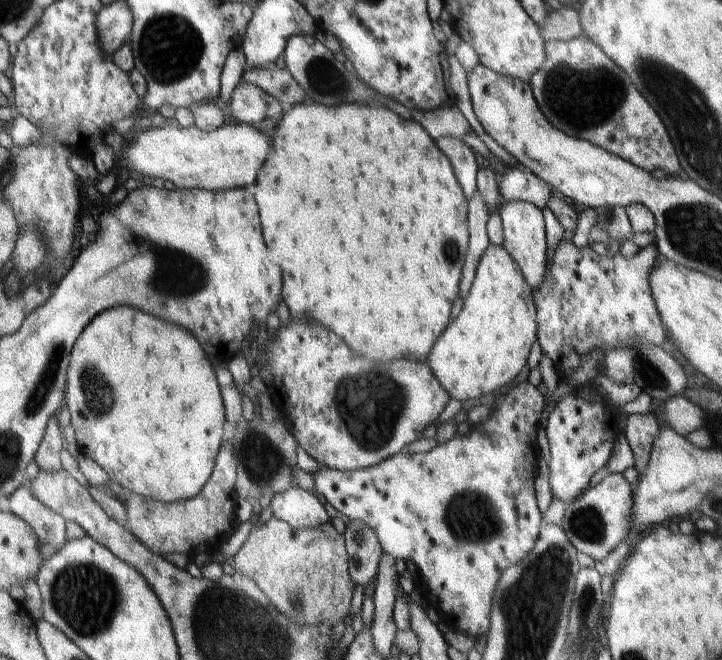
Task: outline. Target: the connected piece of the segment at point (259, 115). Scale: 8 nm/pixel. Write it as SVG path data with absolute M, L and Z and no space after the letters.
M240 81L230 98L230 108L234 118L243 125L258 126L262 120L278 119L283 112L276 98L266 94L262 88Z

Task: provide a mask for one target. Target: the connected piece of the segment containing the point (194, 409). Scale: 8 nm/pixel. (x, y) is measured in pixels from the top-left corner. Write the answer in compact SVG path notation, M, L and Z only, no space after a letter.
M127 305L122 306L122 308L108 309L97 314L90 321L90 324L86 325L73 346L67 368L64 398L66 399L66 408L72 416L71 425L75 430L79 452L95 460L98 466L108 474L110 481L120 484L122 488L140 496L145 496L147 499L154 499L163 503L174 503L198 496L204 485L210 480L219 448L223 442L224 432L222 430L224 422L226 422L225 408L221 388L216 381L216 374L212 370L210 362L200 352L200 344L198 344L197 338L192 336L189 330L180 328L176 324L170 324L170 322L164 322L164 320L158 320L151 314L146 314L141 310L136 310L136 308L128 308Z

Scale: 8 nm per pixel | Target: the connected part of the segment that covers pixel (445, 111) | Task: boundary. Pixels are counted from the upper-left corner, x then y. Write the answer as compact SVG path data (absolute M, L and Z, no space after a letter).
M456 105L426 112L418 109L411 109L411 111L413 120L420 124L434 140L444 136L463 139L473 132L472 126Z

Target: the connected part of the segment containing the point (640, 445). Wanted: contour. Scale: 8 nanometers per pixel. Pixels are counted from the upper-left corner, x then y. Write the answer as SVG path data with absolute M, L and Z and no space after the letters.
M654 413L647 415L628 415L624 435L634 455L634 468L639 476L646 474L650 452L659 435L658 422Z

